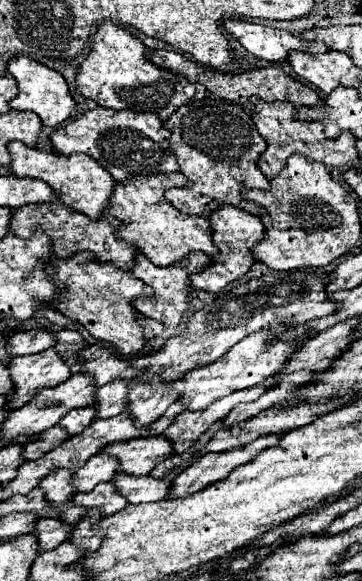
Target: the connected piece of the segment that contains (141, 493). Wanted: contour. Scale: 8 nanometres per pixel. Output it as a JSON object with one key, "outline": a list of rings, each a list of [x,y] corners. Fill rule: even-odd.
{"outline":[[[116,473],[114,481],[116,481],[116,489],[120,489],[120,495],[128,503],[140,505],[140,503],[162,501],[168,493],[172,477],[152,479],[152,477],[146,477],[146,475],[134,477],[134,475],[126,475],[126,473]]]}

